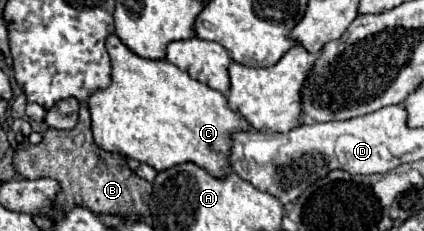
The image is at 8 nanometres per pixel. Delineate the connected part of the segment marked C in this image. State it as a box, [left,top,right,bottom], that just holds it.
[88,34,252,178]

